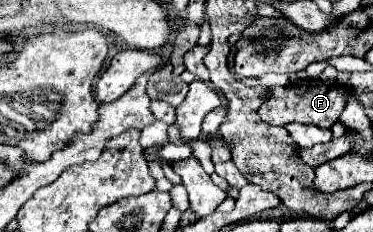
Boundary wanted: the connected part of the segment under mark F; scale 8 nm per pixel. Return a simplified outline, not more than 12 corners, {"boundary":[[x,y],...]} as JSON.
{"boundary":[[338,82],[272,86],[258,110],[270,126],[332,128],[346,106]]}

